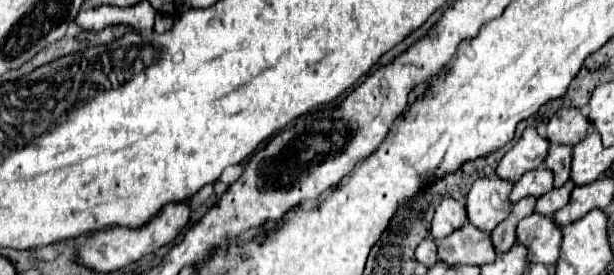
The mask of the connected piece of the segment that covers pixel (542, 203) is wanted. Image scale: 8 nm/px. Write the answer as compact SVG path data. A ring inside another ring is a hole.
M568 180L564 186L550 190L548 194L540 196L536 202L536 212L544 216L552 216L556 210L564 208L570 202L570 192L574 190L574 182Z

